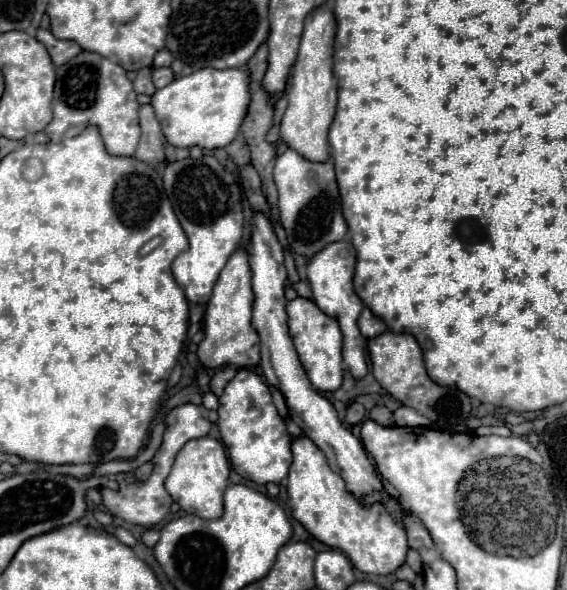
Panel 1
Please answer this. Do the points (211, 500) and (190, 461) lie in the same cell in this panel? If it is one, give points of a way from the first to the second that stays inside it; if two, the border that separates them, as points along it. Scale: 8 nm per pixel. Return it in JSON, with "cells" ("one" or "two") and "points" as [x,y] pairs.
{"cells":"one","points":[[194,480]]}

